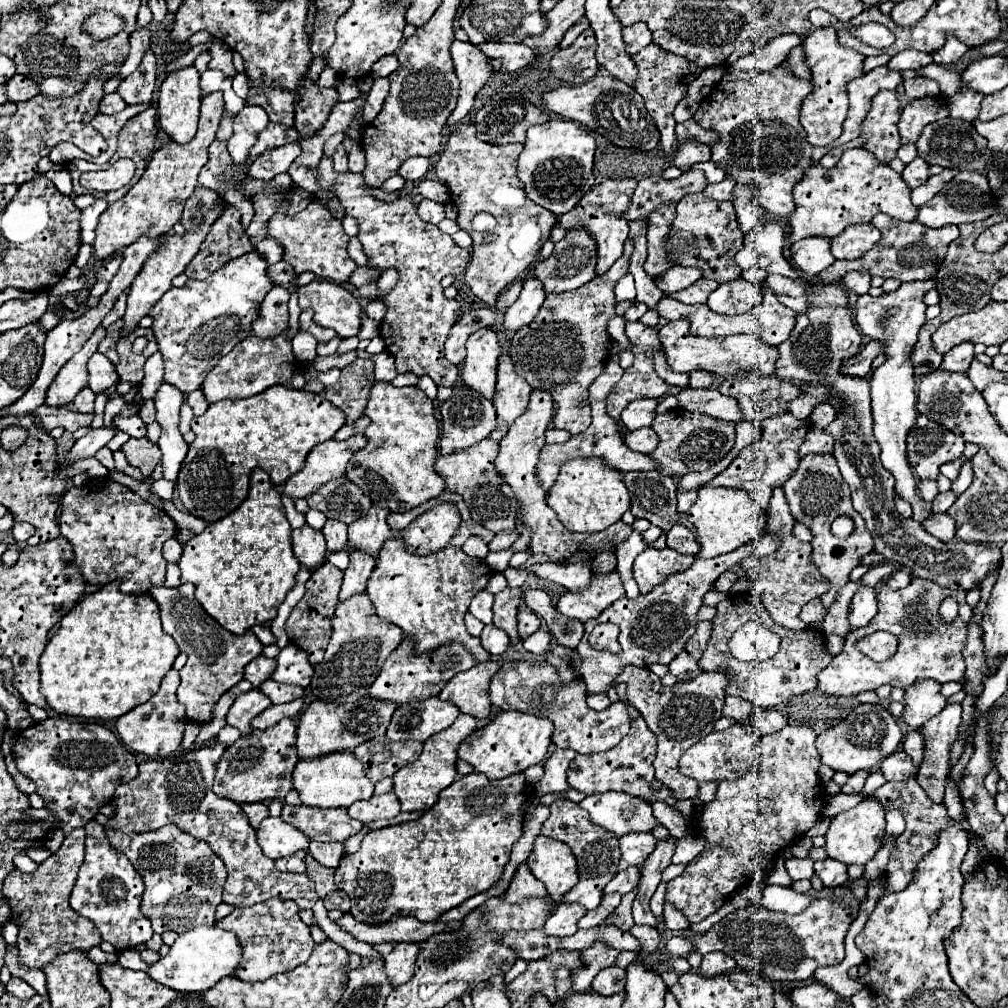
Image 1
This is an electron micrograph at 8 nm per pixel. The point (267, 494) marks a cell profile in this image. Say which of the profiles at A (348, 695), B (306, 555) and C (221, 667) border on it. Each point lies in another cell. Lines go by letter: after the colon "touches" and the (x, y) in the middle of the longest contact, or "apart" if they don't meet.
A: apart
B: touches (292, 549)
C: touches (210, 615)

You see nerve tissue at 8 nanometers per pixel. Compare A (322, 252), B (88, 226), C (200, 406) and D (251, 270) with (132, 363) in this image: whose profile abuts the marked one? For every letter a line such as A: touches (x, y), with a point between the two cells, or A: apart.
A: apart
B: apart
C: apart
D: touches (155, 337)

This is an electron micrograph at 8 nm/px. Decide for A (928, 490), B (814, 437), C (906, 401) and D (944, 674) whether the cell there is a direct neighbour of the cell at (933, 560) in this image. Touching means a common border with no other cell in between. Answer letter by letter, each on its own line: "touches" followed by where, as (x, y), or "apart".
A: apart
B: touches (832, 438)
C: touches (877, 442)
D: touches (938, 583)

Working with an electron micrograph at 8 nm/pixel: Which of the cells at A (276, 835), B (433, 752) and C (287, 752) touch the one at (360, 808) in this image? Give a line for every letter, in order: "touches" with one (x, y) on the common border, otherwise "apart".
A: apart
B: touches (398, 800)
C: apart

